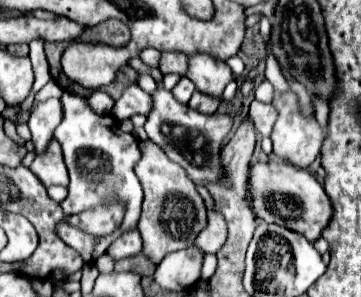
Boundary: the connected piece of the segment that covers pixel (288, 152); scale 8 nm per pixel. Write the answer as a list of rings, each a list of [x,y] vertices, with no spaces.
[[[292,92],[274,96],[274,106],[278,110],[278,120],[272,130],[272,142],[274,142],[274,154],[282,160],[288,160],[290,164],[298,168],[308,168],[320,154],[322,142],[324,142],[324,130],[316,120],[306,120],[298,108],[298,98]]]

